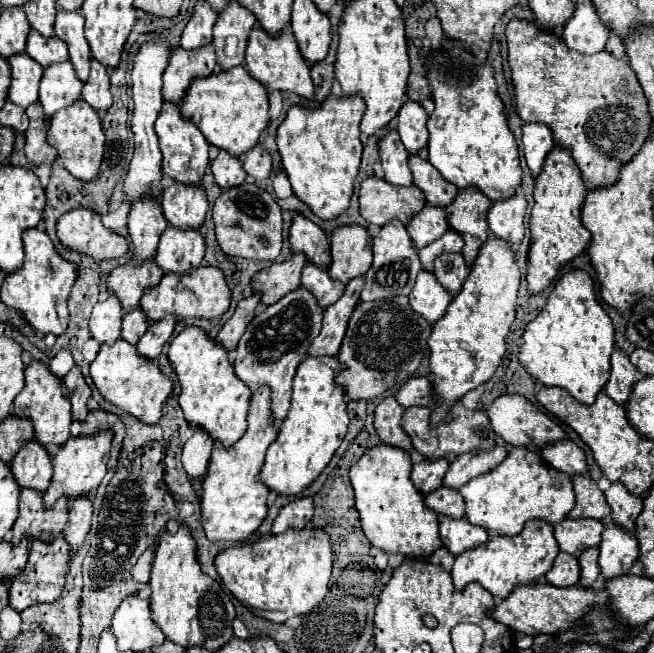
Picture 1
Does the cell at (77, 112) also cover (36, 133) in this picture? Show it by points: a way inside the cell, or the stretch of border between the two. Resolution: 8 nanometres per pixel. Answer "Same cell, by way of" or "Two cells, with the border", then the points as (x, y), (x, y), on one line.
Two cells, with the border (49, 120), (47, 140), (56, 148), (57, 159)

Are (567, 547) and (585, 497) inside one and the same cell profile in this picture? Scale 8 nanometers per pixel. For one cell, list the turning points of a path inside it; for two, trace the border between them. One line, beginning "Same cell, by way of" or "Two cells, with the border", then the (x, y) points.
Two cells, with the border (566, 518), (567, 520), (580, 520), (587, 518), (597, 519), (598, 521), (603, 520)

